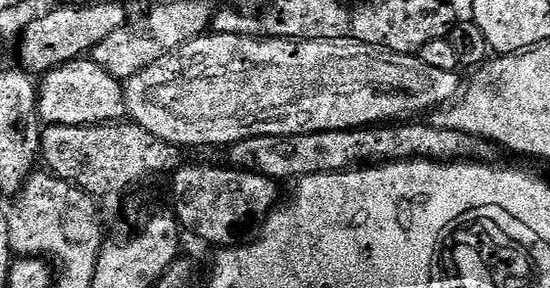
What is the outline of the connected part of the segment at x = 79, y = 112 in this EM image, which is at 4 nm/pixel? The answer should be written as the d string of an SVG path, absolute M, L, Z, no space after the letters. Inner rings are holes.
M90 57L76 58L65 65L43 74L38 113L47 126L105 125L115 122L119 117L123 100L123 86L119 78L98 67Z

